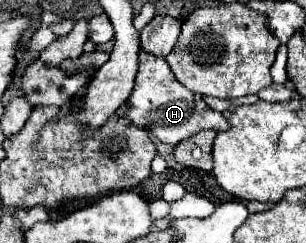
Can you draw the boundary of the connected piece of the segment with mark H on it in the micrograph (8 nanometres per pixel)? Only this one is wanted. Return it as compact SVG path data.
M145 50L139 52L139 70L135 76L135 88L129 96L129 102L131 102L131 108L125 116L139 128L149 130L151 136L155 136L157 140L171 146L179 144L181 140L193 136L199 130L219 132L229 126L221 112L215 112L213 108L209 108L199 96L191 98L191 92L181 82L175 80L165 58L153 56Z

